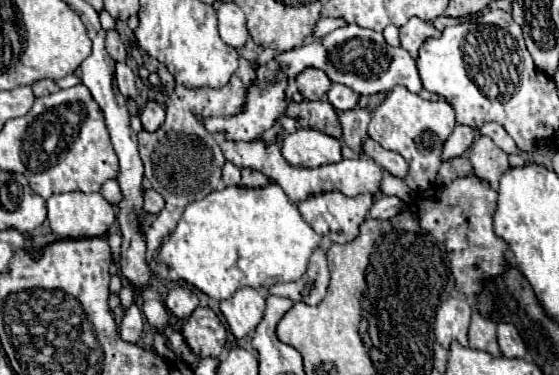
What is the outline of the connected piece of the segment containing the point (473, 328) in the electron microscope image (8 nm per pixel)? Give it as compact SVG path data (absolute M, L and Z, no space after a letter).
M472 314L468 338L470 338L470 348L484 350L496 358L502 356L496 342L496 324L492 324L492 320L484 320L484 316Z

